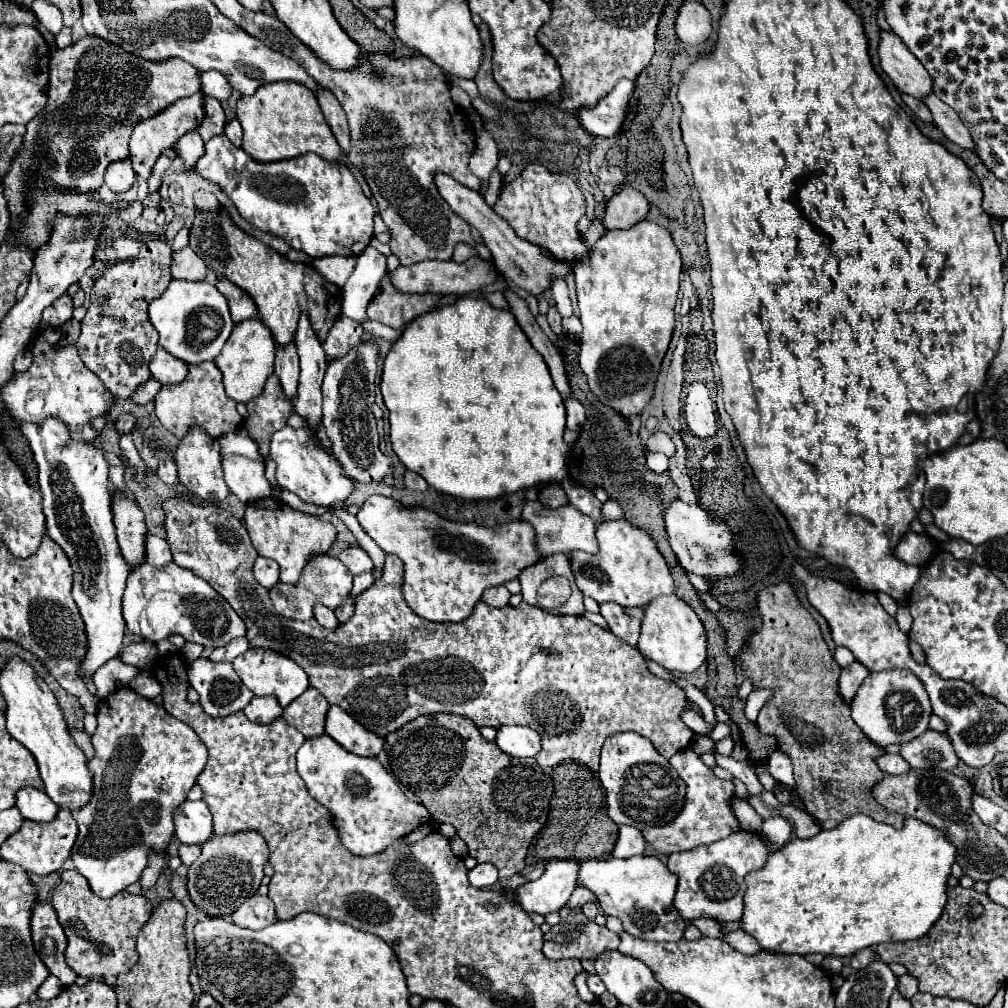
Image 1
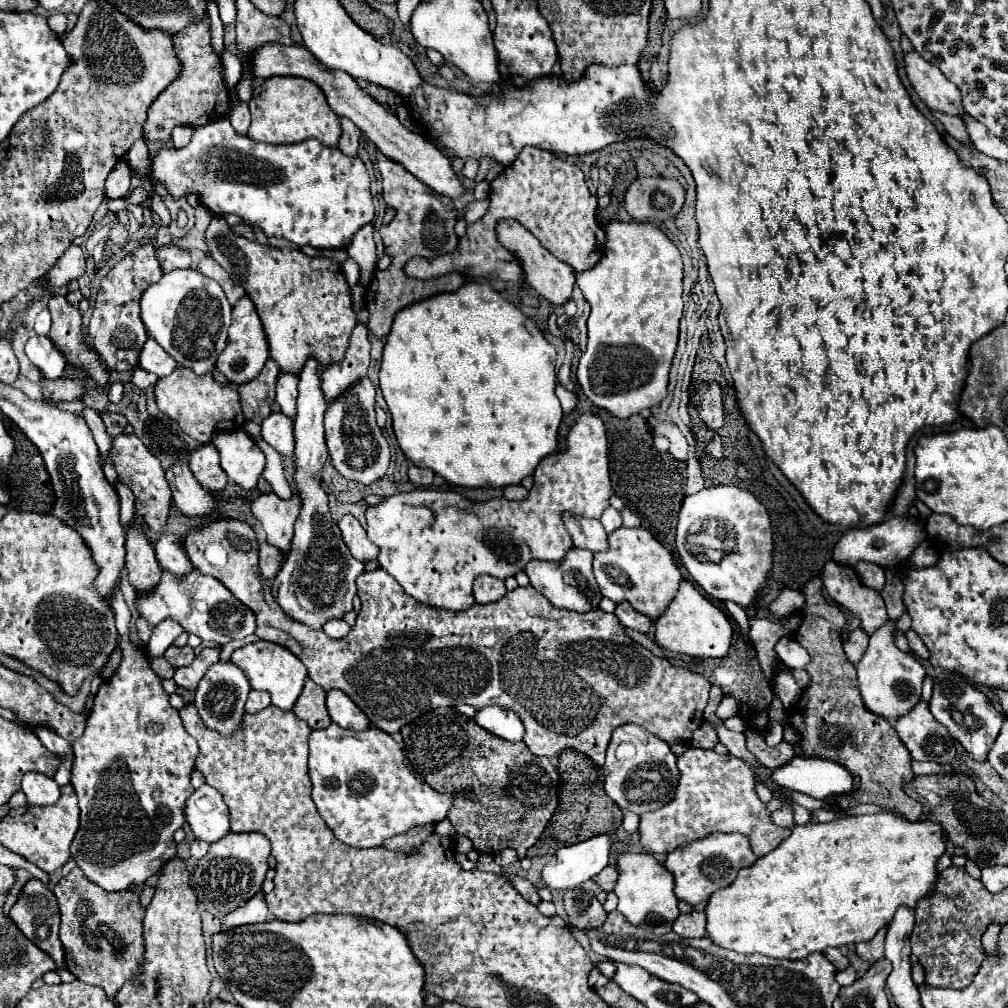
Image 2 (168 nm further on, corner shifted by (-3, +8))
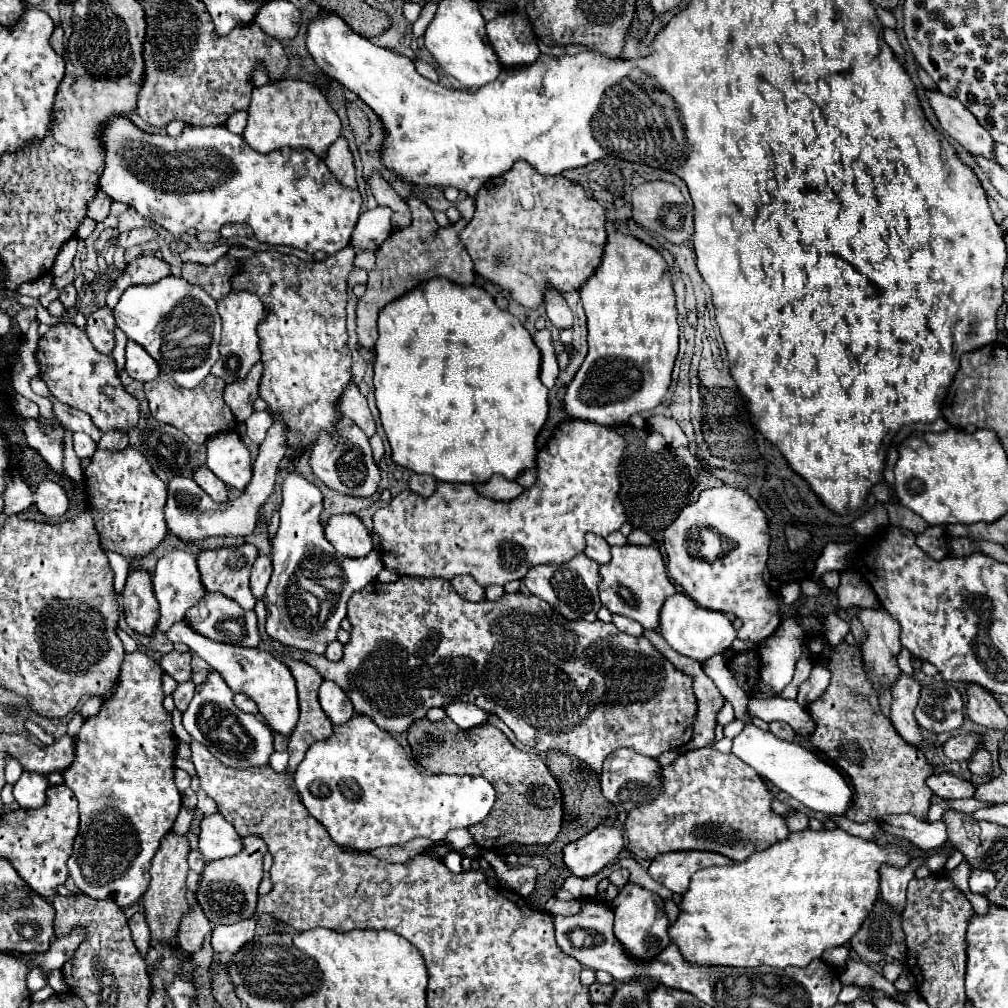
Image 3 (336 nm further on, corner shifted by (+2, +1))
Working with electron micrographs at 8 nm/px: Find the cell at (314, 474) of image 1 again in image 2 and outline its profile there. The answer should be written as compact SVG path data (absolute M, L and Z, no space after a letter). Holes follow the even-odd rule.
M270 413L262 423L262 439L270 443L278 453L292 457L294 451L294 435L292 435L292 419L284 413Z

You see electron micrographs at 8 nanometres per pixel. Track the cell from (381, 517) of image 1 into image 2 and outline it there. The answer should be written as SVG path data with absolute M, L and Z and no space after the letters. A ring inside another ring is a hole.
M580 415L570 427L566 449L544 457L534 471L534 487L524 501L468 501L456 491L436 491L436 489L416 489L410 493L396 493L386 497L380 505L372 505L366 511L368 537L380 547L380 567L386 569L394 579L400 581L402 589L414 599L424 601L440 609L468 609L474 605L472 581L480 573L488 573L498 579L512 577L524 571L526 563L532 559L560 561L572 547L572 537L568 535L562 515L568 511L576 517L600 519L604 509L610 505L612 483L608 469L608 435L604 423L592 415Z

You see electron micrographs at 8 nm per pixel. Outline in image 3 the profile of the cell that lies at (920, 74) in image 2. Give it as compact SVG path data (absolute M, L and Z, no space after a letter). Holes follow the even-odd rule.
M925 90L925 96L941 128L949 136L953 136L967 152L993 160L993 138L957 98L941 94L941 90Z

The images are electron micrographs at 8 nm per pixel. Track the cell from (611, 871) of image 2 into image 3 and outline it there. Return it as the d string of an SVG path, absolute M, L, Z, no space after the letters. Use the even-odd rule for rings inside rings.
M619 868L619 870L613 870L607 878L611 884L615 884L617 888L623 888L627 882L629 882L629 872L625 868Z

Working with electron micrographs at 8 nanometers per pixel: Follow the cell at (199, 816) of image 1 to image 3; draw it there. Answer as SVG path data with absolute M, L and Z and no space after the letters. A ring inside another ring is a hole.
M209 814L201 818L199 852L207 862L233 856L239 850L241 850L241 838L221 814Z

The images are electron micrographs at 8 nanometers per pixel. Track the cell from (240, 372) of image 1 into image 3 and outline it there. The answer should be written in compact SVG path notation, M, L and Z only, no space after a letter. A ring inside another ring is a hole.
M229 292L229 296L217 302L217 310L223 320L223 334L221 334L221 344L219 344L221 358L211 368L211 374L223 378L227 384L233 384L235 380L243 380L253 368L253 364L261 360L257 324L265 318L265 308L261 300L257 300L257 296L251 292Z

